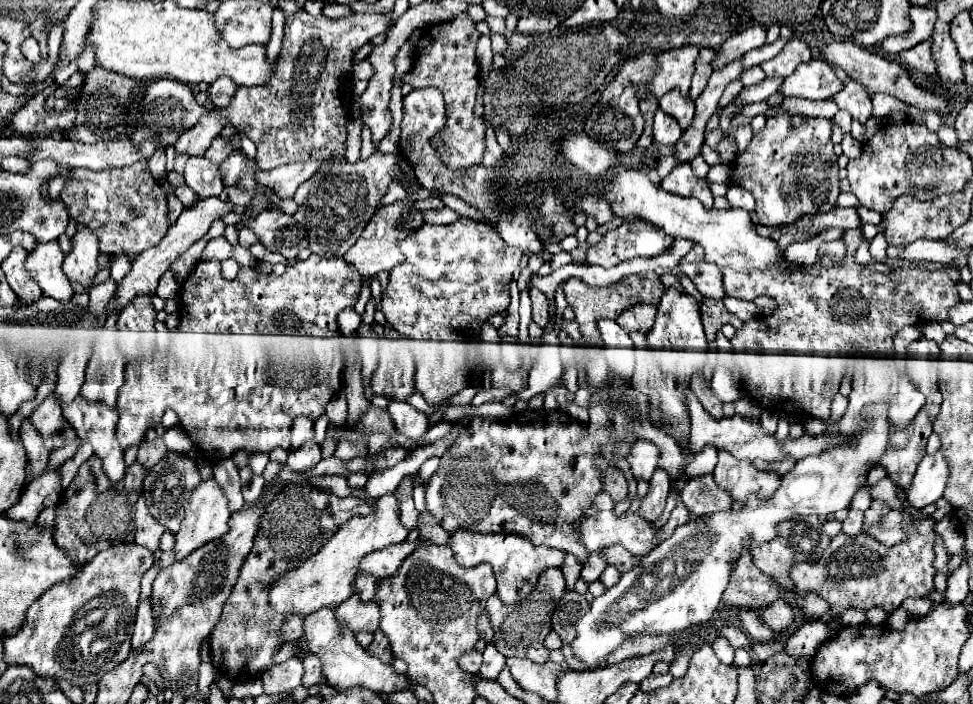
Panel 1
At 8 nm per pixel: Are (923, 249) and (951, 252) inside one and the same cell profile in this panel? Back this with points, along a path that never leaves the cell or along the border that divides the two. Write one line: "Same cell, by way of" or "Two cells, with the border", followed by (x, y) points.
Same cell, by way of (937, 251)

